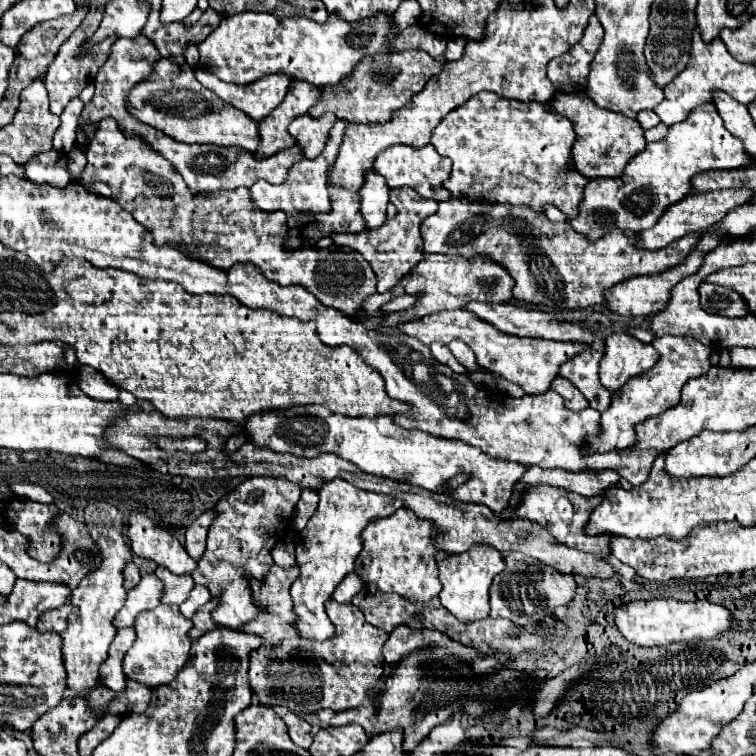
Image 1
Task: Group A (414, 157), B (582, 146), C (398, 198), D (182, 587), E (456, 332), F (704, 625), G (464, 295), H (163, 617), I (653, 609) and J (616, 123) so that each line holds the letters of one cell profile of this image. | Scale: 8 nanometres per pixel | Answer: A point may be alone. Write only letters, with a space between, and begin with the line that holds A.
A
B J
C
D
E
F I
G
H

